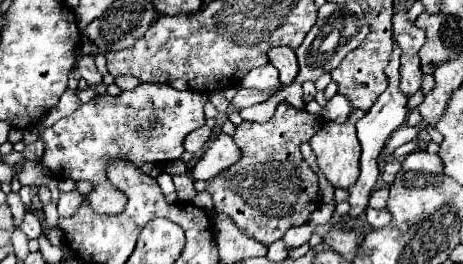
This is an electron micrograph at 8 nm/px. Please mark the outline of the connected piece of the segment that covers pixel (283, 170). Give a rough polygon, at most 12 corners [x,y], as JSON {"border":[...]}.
{"border":[[324,119],[244,121],[214,209],[270,245],[322,205],[300,145]]}

